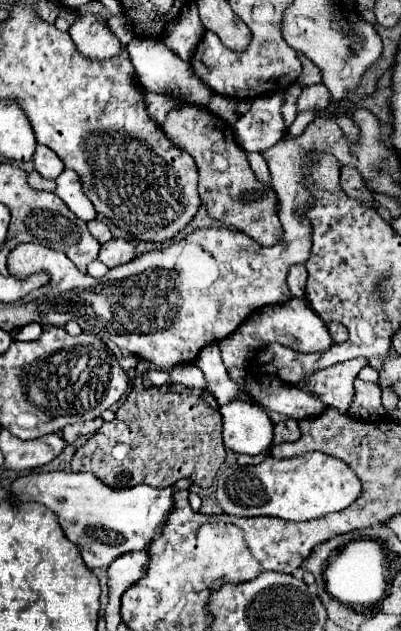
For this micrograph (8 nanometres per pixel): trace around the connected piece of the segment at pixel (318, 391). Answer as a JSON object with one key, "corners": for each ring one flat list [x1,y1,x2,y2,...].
{"corners":[[354,358,354,360,340,362,332,368,322,368,320,372,314,372,312,376,304,378,306,390,312,396,320,398,326,406,346,412,348,404,354,398,352,382,366,364,368,364,368,360]]}

